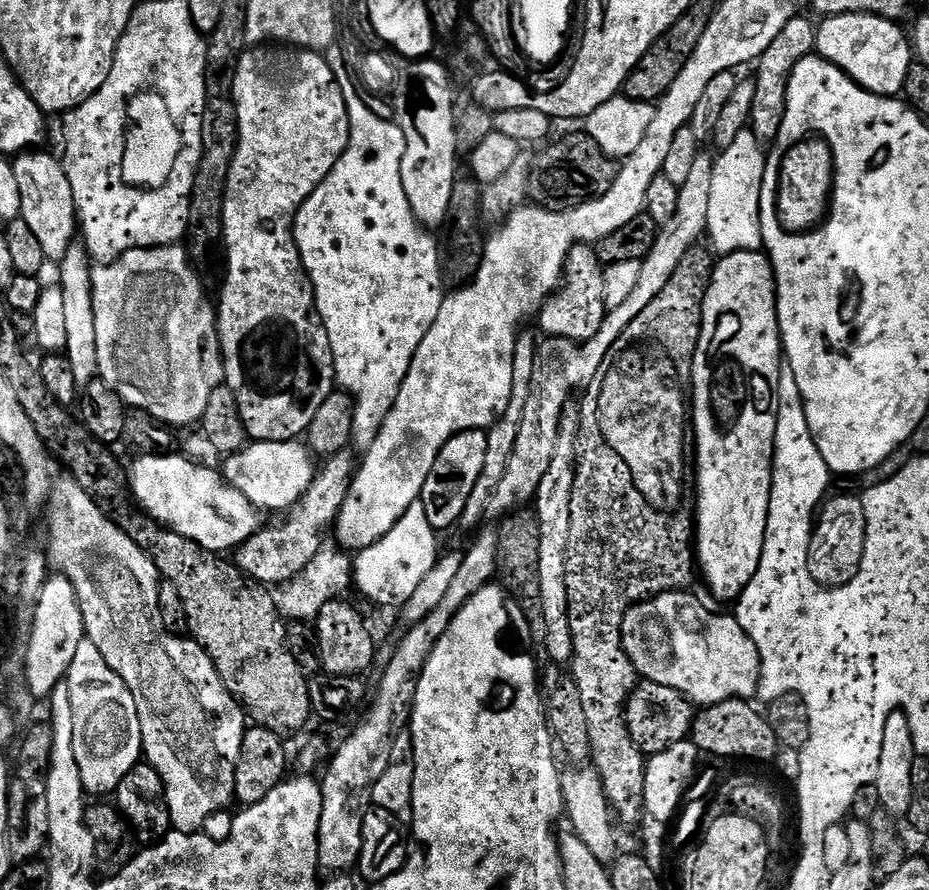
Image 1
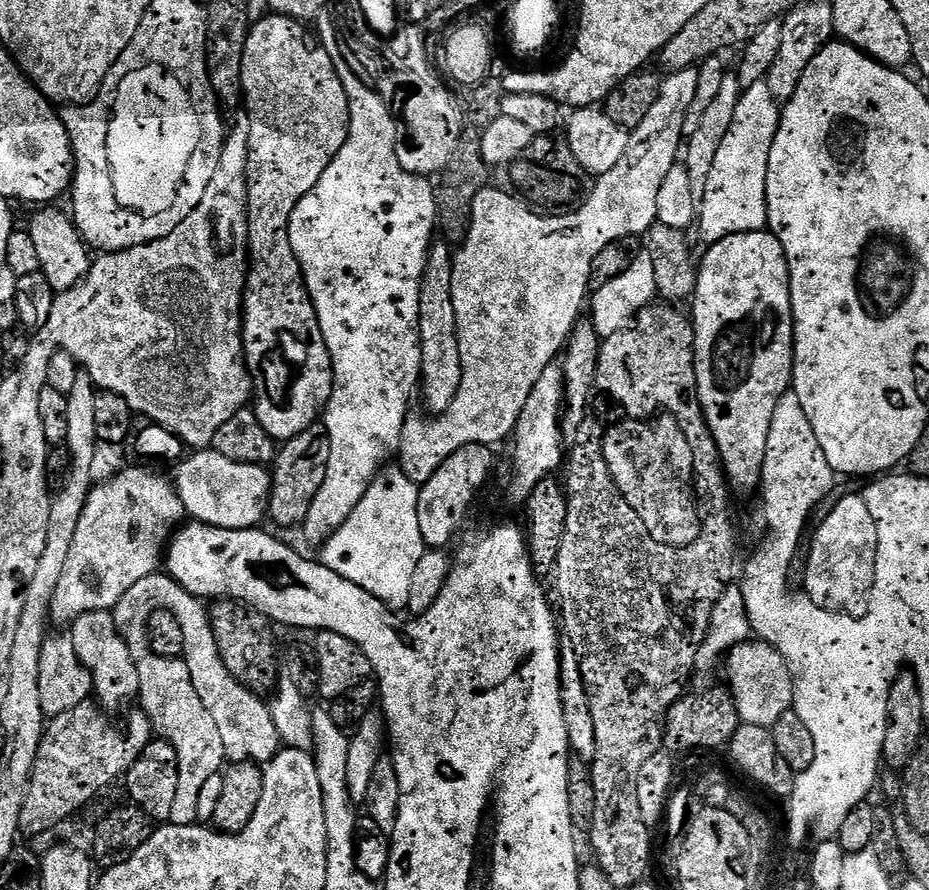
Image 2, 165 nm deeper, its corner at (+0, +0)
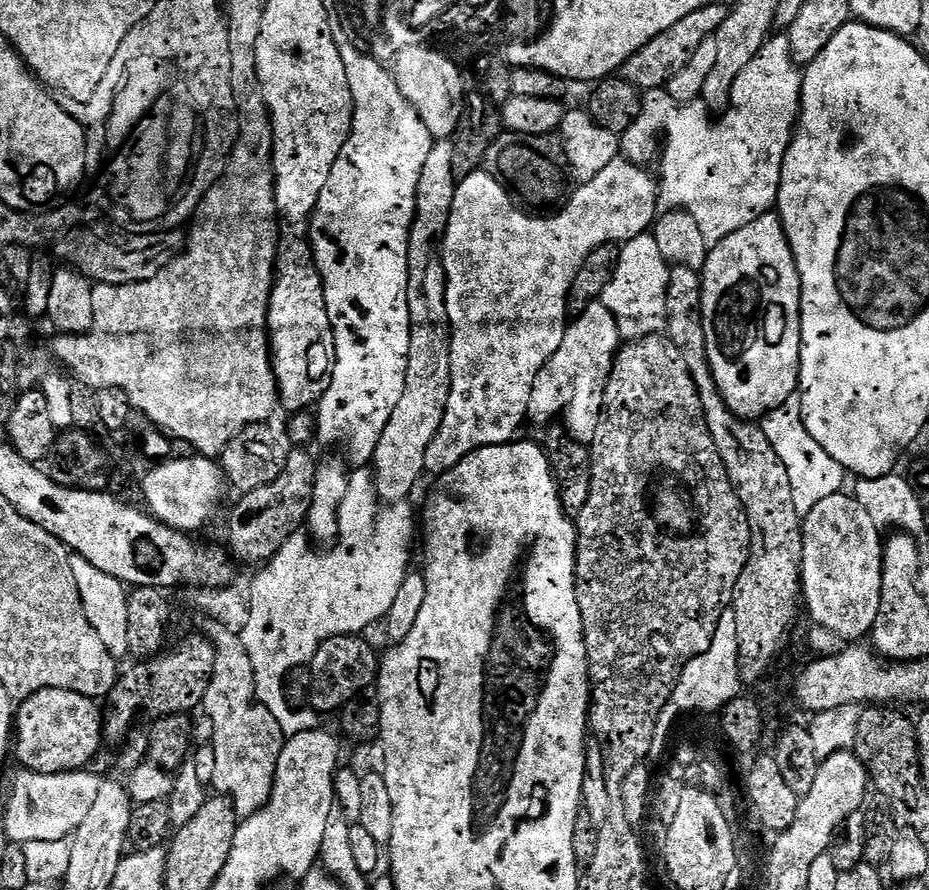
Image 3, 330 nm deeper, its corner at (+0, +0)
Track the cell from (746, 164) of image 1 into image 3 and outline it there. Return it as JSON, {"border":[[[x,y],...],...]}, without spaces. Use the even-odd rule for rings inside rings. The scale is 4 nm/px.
{"border":[[[773,35],[762,46],[762,50],[758,50],[758,54],[754,58],[754,62],[750,62],[750,66],[746,66],[746,70],[742,70],[742,74],[738,74],[738,78],[734,82],[734,90],[732,91],[732,103],[727,112],[719,117],[717,124],[711,124],[710,113],[703,103],[678,105],[669,98],[664,88],[655,88],[653,92],[643,93],[640,102],[640,117],[634,122],[634,126],[630,126],[630,130],[622,133],[622,152],[627,159],[633,164],[641,166],[647,165],[647,160],[652,159],[656,154],[656,143],[660,140],[660,135],[664,135],[664,153],[660,156],[660,172],[658,171],[658,204],[664,210],[683,210],[694,218],[694,222],[698,222],[698,226],[702,230],[705,240],[709,245],[717,244],[722,238],[726,238],[730,234],[734,234],[734,230],[742,230],[742,226],[750,226],[750,222],[754,222],[758,218],[769,215],[775,209],[776,199],[778,198],[778,190],[780,189],[780,175],[782,174],[782,162],[786,158],[788,148],[792,144],[792,133],[796,130],[796,122],[800,119],[800,95],[802,94],[802,68],[801,65],[794,62],[792,51],[790,50],[790,42],[787,35]]]}

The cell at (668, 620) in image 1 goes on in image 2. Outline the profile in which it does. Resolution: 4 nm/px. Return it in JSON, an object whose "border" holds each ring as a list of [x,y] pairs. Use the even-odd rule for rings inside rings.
{"border":[[[756,638],[751,642],[734,645],[726,653],[726,664],[727,660],[726,684],[732,699],[736,701],[736,709],[743,723],[772,729],[774,722],[778,722],[782,714],[793,711],[794,680],[786,666],[786,658],[782,658],[776,648],[771,648],[763,640]]]}

